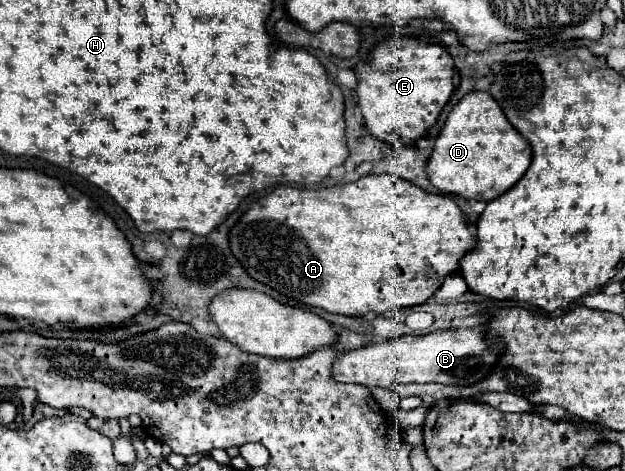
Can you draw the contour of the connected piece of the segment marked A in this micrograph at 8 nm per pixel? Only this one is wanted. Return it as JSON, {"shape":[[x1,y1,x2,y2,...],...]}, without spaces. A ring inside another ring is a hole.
{"shape":[[363,176,353,184,341,184,341,186,323,188,323,190,307,190,307,188,301,190,301,188,281,184,281,186,277,186,277,192,263,196,263,206,253,204,231,230,231,250,235,250,235,256,239,258,239,262,243,262,243,268,255,280,275,288,277,292,281,292,301,304,321,308,321,310,333,312,333,314,343,314,343,316,365,316,365,314,381,316,381,314,389,314,393,310,425,304,441,288,441,284,447,276,459,272,459,262,461,262,463,254,467,254,475,246,477,246,477,238,469,232,465,214,461,212,461,208,457,206,457,202,453,198,425,192,423,188,415,186,409,180,403,180,399,176]]}

